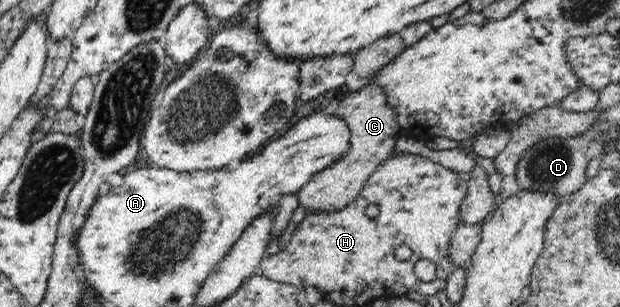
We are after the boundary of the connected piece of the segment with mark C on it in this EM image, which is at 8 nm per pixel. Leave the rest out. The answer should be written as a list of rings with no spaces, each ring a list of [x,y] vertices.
[[[370,84],[365,85],[357,92],[348,92],[335,100],[338,110],[332,115],[342,117],[350,129],[350,150],[348,155],[338,162],[316,172],[312,180],[297,192],[297,202],[304,208],[305,214],[318,214],[318,212],[334,212],[342,210],[350,202],[356,200],[368,177],[376,168],[388,159],[394,150],[394,143],[400,137],[400,125],[396,122],[396,115],[386,102],[386,95],[382,87]]]

